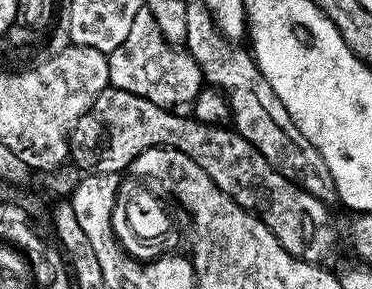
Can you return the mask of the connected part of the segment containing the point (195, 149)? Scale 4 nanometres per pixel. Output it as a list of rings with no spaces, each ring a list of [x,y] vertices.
[[[108,87],[101,91],[101,95],[97,95],[93,107],[89,107],[89,111],[85,111],[85,115],[81,115],[81,119],[77,119],[77,123],[71,129],[70,143],[70,160],[84,174],[119,175],[122,174],[122,169],[124,172],[130,166],[134,157],[141,155],[141,151],[153,147],[176,149],[189,155],[189,159],[193,159],[193,163],[197,163],[197,167],[201,167],[201,171],[205,171],[205,175],[209,175],[209,179],[213,179],[213,183],[217,183],[219,190],[225,195],[229,195],[229,199],[236,201],[240,207],[252,213],[254,217],[261,218],[265,227],[269,227],[269,231],[273,231],[277,243],[281,243],[281,247],[285,247],[285,251],[289,251],[289,255],[301,257],[312,263],[319,263],[324,260],[323,253],[329,252],[335,245],[335,221],[331,218],[329,205],[319,201],[309,191],[294,185],[284,175],[279,174],[270,165],[269,160],[265,159],[265,156],[261,155],[260,151],[257,151],[253,144],[237,133],[234,128],[206,125],[196,121],[194,116],[180,115],[172,110],[162,109],[149,103],[149,99],[138,97],[129,91]]]

